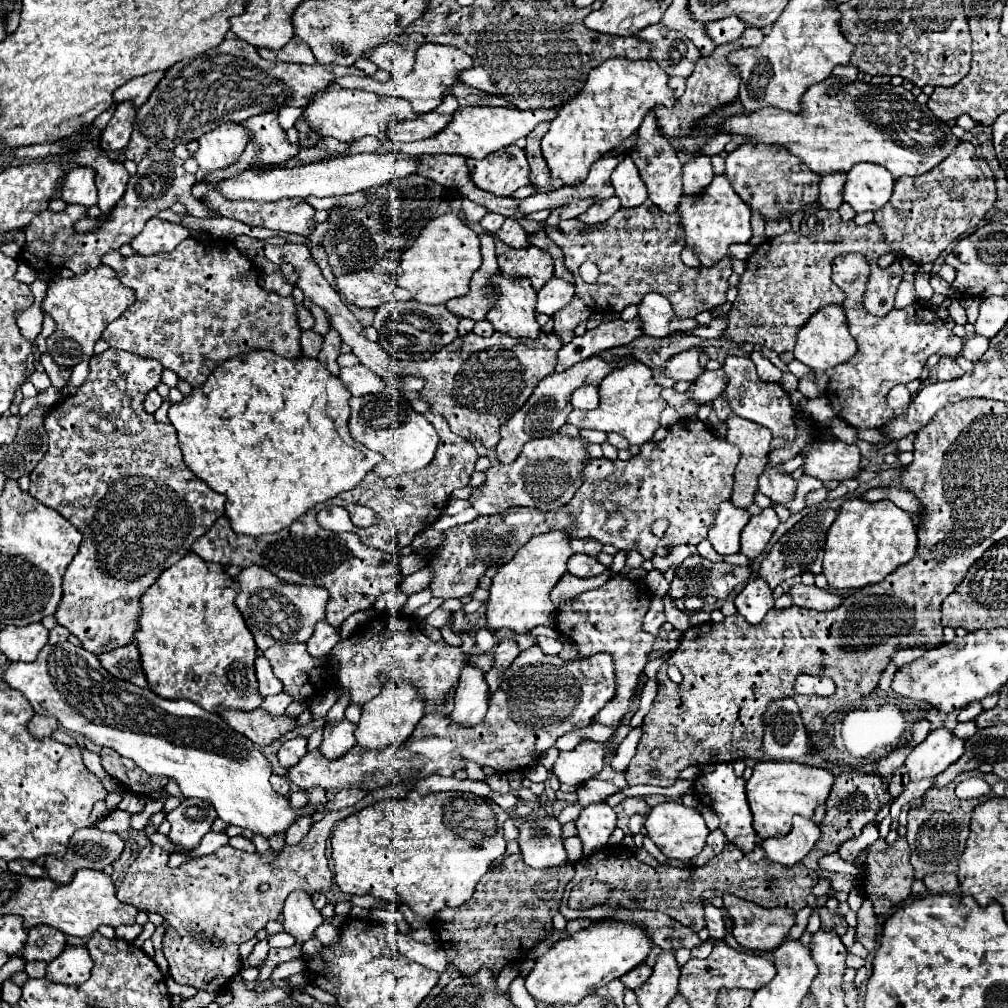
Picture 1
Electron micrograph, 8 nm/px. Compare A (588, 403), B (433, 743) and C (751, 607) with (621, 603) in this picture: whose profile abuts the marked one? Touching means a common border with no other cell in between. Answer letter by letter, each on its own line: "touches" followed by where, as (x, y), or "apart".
A: apart
B: touches (614, 678)
C: apart

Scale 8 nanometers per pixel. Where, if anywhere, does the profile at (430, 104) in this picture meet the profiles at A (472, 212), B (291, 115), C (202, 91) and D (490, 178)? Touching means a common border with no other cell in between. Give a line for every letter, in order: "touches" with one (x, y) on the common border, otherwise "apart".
A: apart
B: apart
C: touches (346, 75)
D: apart

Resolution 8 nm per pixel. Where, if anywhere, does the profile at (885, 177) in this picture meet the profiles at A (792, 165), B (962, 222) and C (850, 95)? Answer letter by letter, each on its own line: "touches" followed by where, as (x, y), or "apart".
A: apart
B: touches (889, 199)
C: touches (874, 163)

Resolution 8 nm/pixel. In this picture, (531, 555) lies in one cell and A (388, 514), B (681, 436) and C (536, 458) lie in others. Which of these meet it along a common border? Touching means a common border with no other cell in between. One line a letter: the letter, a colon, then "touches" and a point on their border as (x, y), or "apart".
A: apart
B: touches (532, 538)
C: apart

